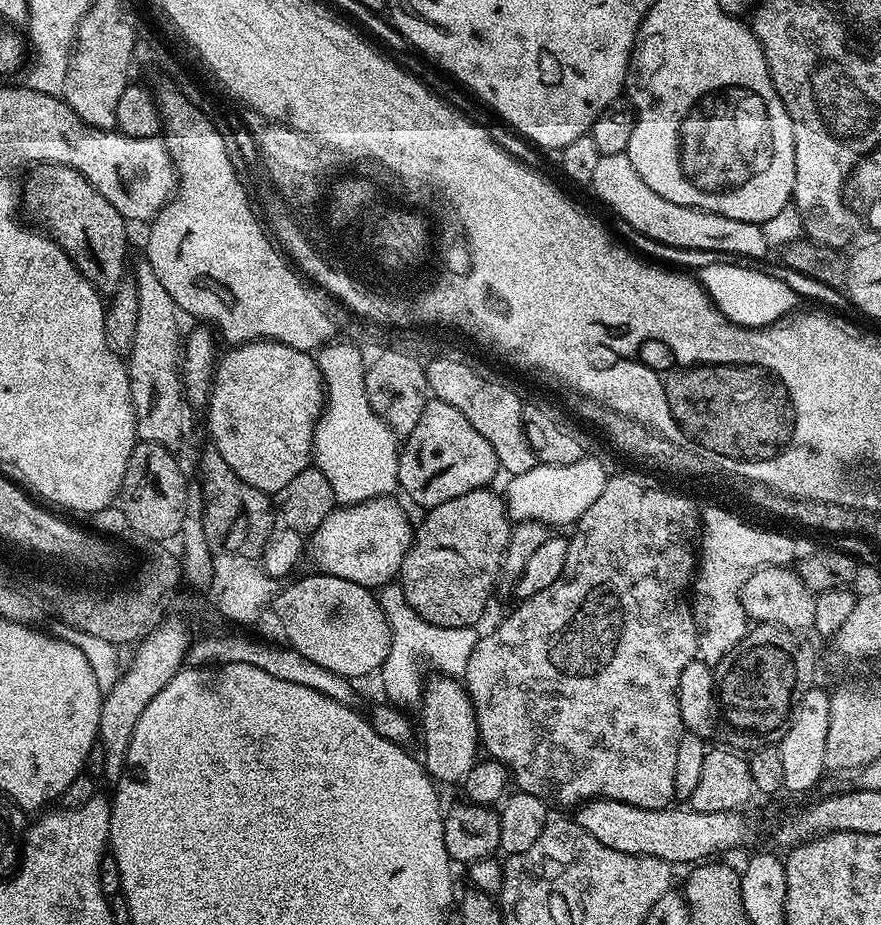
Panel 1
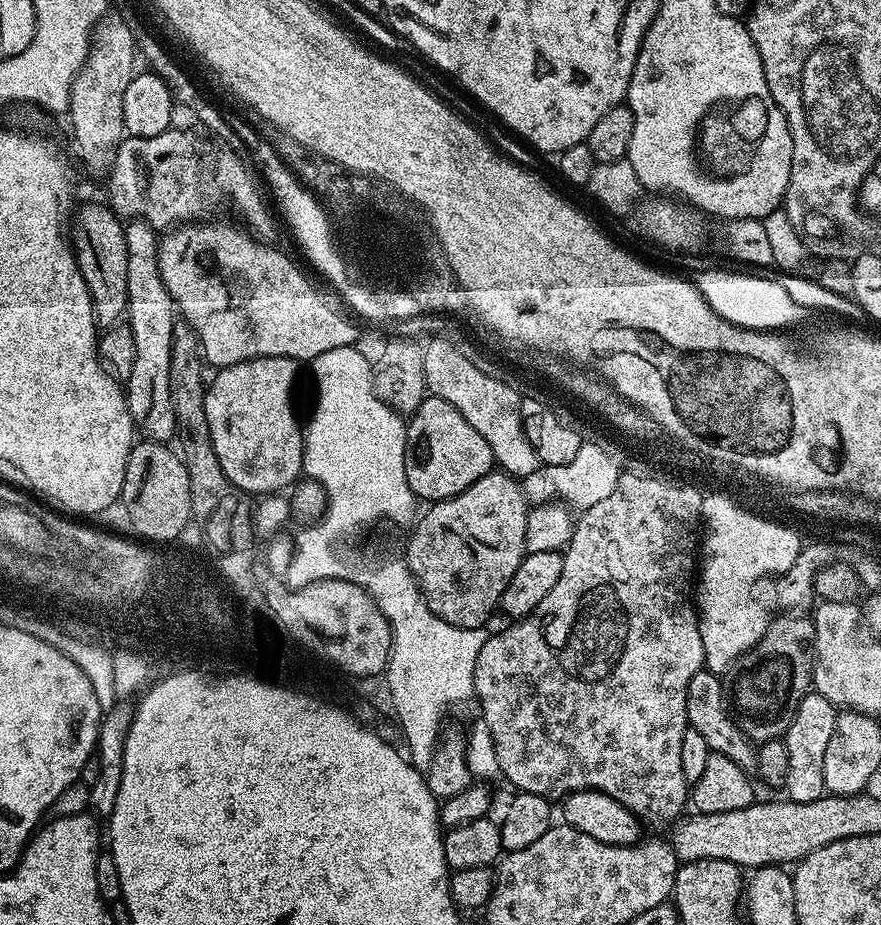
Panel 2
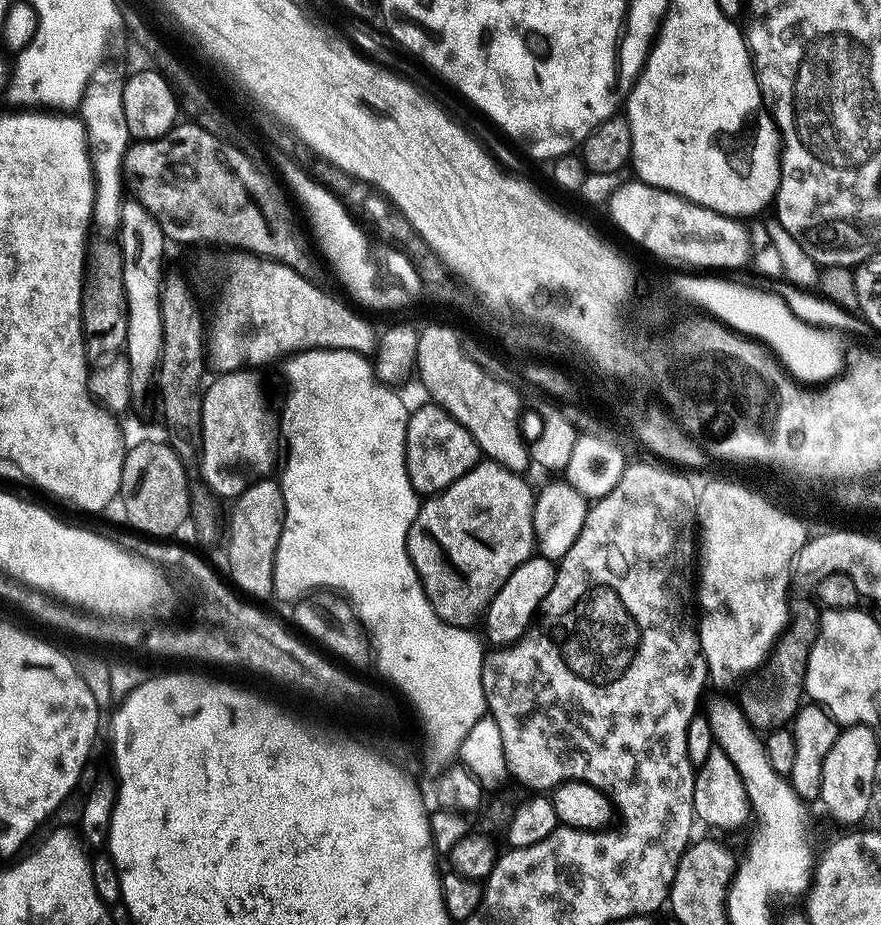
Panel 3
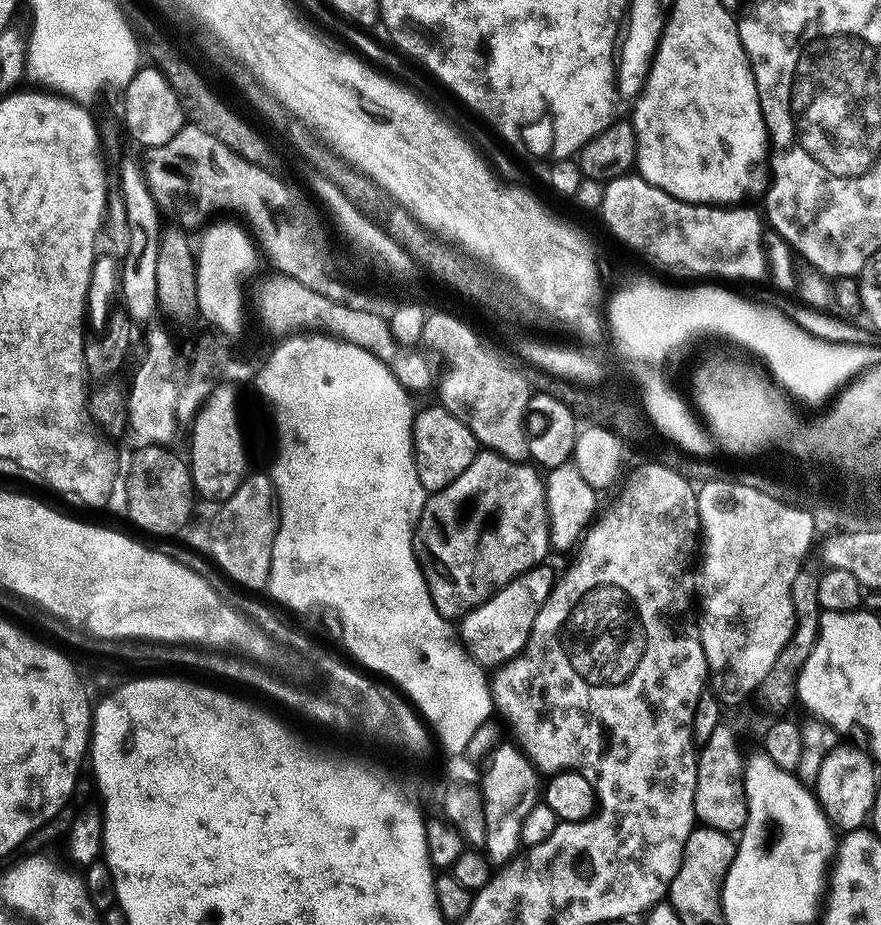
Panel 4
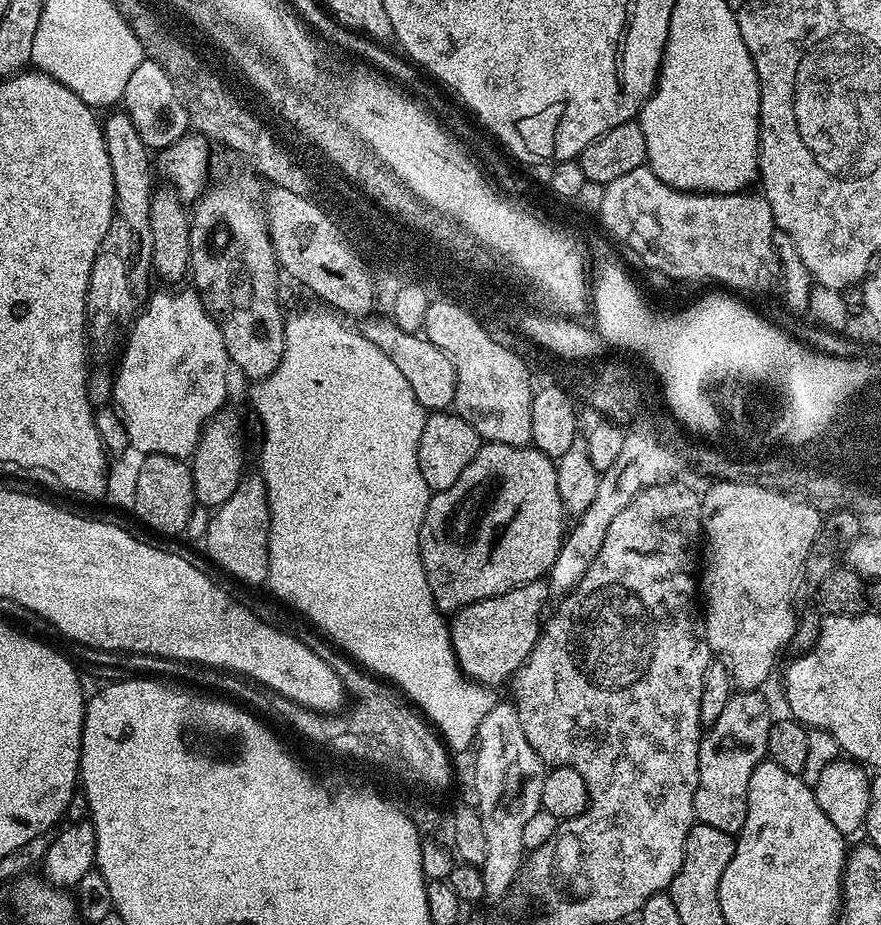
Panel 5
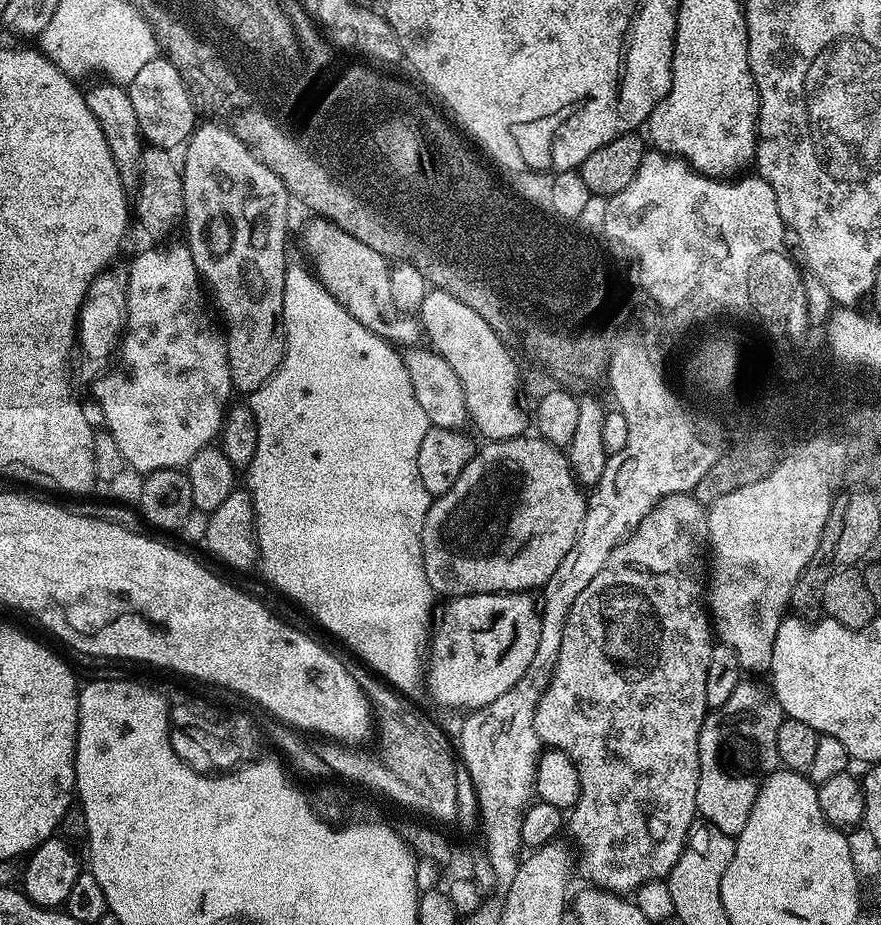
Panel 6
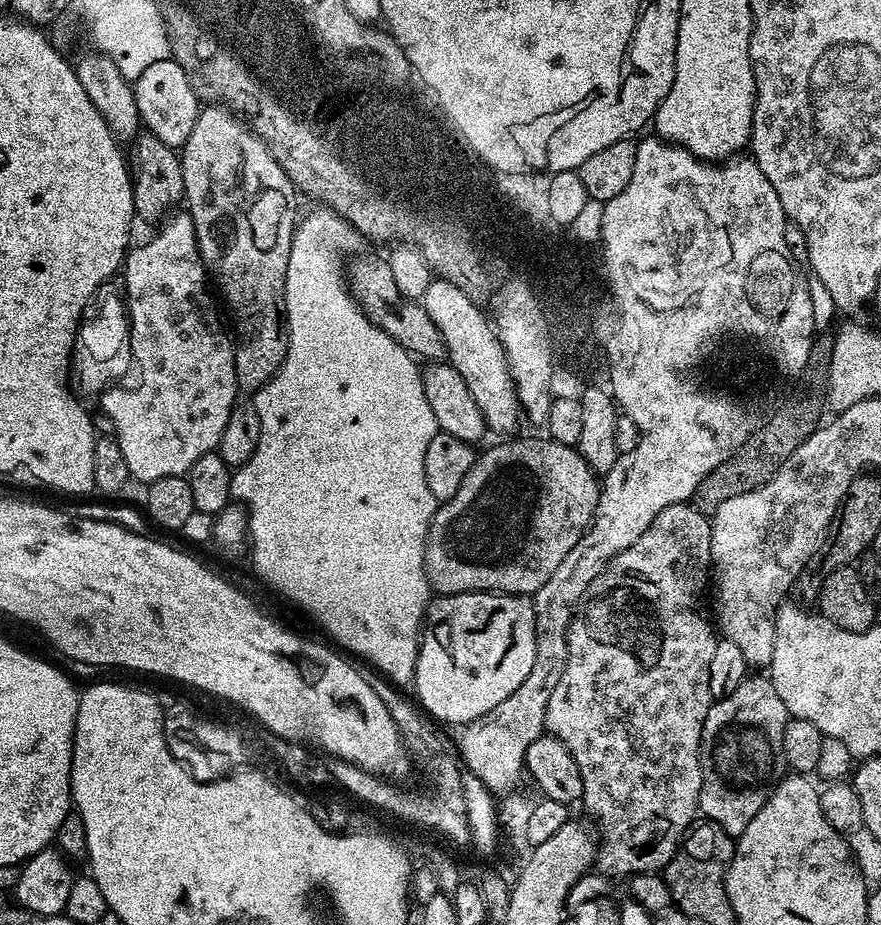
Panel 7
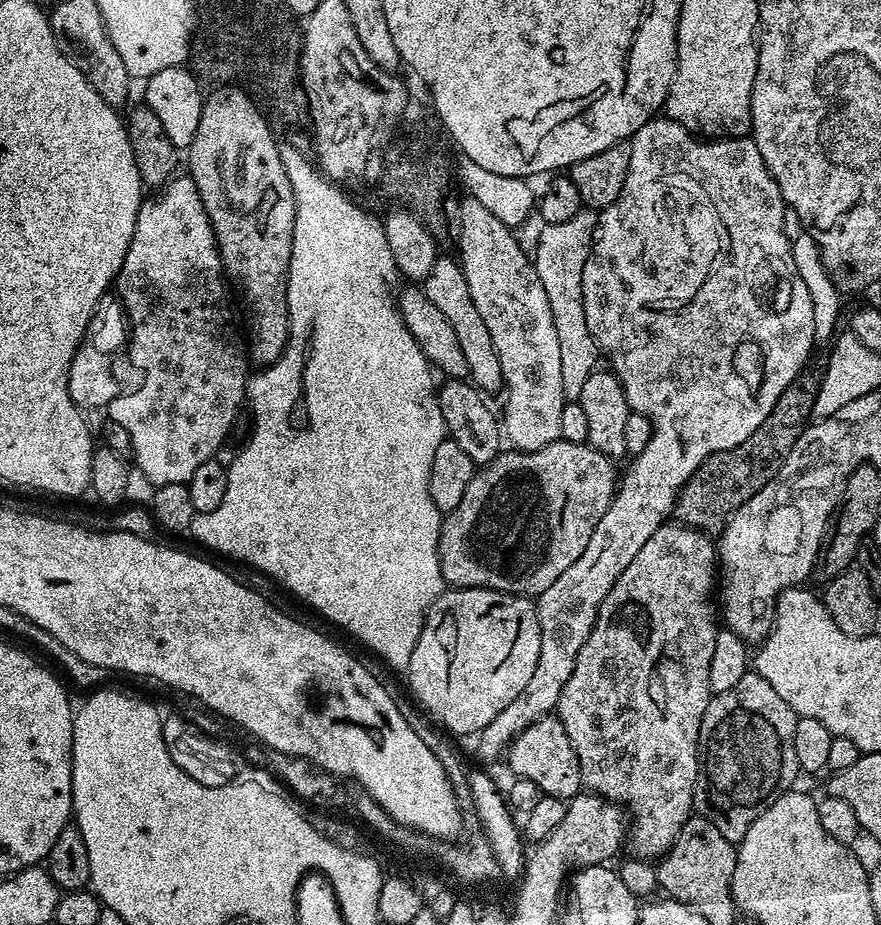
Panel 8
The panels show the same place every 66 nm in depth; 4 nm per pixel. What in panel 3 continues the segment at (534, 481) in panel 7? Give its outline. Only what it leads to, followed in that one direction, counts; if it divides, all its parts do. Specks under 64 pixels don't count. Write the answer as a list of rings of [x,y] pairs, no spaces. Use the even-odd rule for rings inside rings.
[[[490,459],[476,464],[462,478],[458,478],[449,488],[429,495],[423,501],[408,531],[408,556],[414,570],[420,575],[426,598],[430,606],[448,624],[471,629],[476,619],[483,617],[488,603],[495,598],[498,590],[506,586],[506,578],[522,566],[536,552],[534,534],[534,488],[524,481],[518,472],[506,470],[506,466]]]

